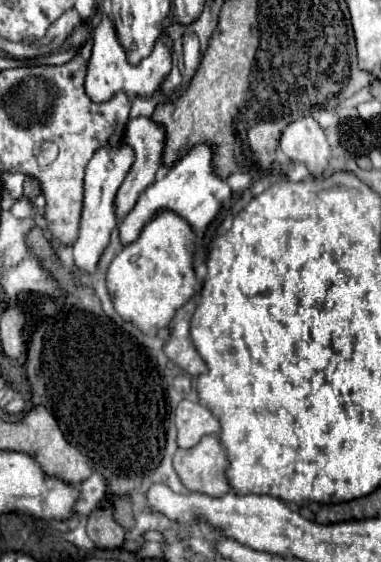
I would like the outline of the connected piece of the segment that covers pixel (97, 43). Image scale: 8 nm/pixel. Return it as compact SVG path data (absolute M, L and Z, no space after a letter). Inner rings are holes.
M104 16L102 24L94 30L94 48L92 48L92 56L88 60L88 74L86 74L86 82L84 82L86 94L90 96L92 102L106 102L106 100L114 98L118 92L124 92L130 98L148 98L148 96L152 96L154 92L160 90L162 82L170 74L170 68L172 68L172 64L170 64L170 46L172 46L172 42L166 36L162 36L156 42L152 54L148 58L144 58L138 66L132 66L126 60L124 48L116 40L116 32L114 32L112 22Z

